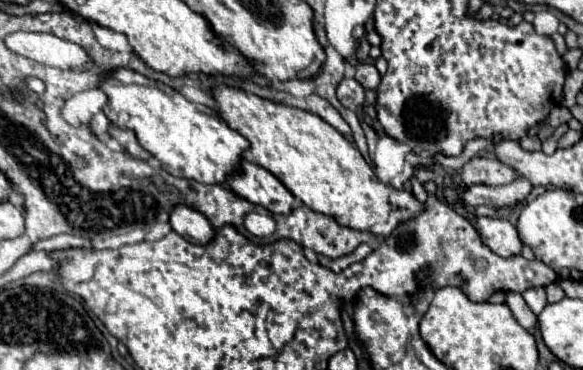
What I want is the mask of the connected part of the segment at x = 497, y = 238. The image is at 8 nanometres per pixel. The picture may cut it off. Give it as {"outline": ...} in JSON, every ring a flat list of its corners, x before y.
{"outline":[[475,217,475,229,481,241,497,255,511,257,521,253,521,239,517,237,517,229,505,219,491,217]]}

